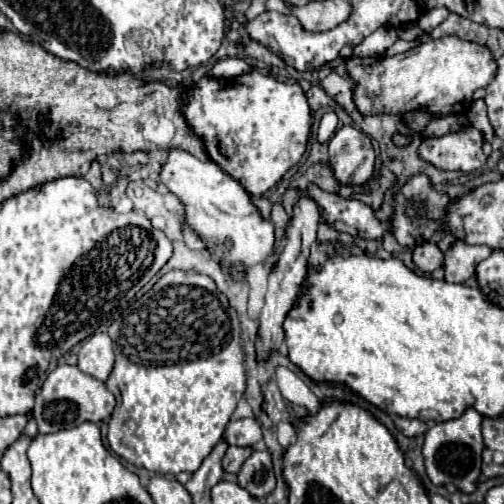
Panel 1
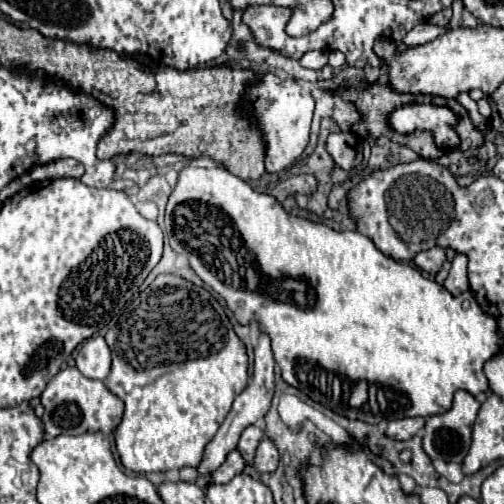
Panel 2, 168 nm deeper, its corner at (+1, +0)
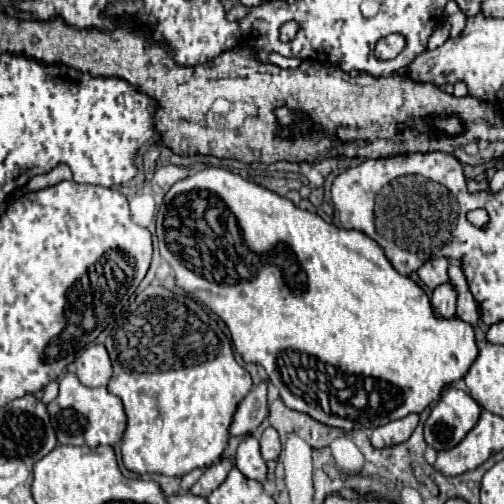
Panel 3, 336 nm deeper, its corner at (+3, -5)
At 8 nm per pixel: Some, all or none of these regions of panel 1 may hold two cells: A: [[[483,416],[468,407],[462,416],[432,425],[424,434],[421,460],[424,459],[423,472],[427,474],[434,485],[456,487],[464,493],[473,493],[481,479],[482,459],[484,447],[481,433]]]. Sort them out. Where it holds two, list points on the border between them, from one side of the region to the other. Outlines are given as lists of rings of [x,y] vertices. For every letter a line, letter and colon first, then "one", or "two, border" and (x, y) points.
A: one

